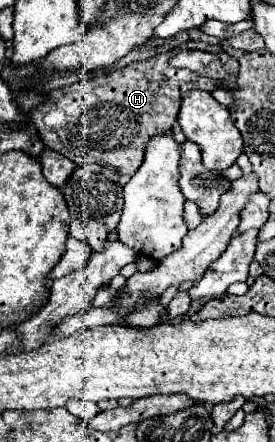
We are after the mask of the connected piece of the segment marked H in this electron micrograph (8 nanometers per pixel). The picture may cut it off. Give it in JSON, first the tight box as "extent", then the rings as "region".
{"extent":[31,54,207,176],"region":[[[159,54],[93,80],[53,90],[47,102],[51,108],[45,108],[43,102],[31,110],[31,120],[45,148],[61,152],[69,160],[83,158],[85,162],[105,164],[119,174],[133,176],[143,164],[145,144],[153,136],[173,130],[183,94],[199,86],[205,88],[207,82],[191,70],[171,68],[167,60],[169,54]]]}

